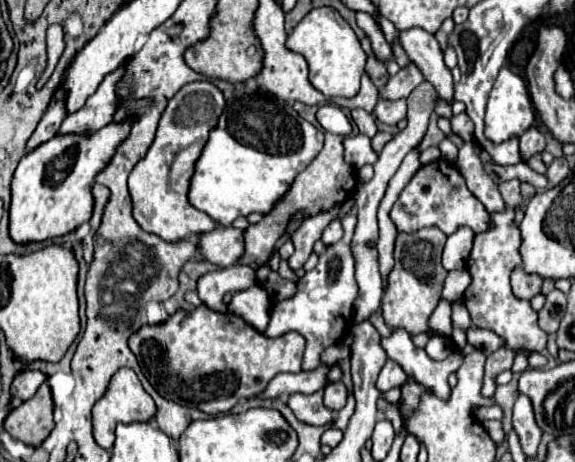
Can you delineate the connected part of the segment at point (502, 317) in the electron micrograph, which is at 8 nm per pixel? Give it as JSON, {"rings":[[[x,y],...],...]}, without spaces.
{"rings":[[[507,207],[501,213],[489,213],[489,229],[485,233],[475,235],[475,243],[473,243],[473,249],[469,253],[467,271],[471,275],[471,285],[469,285],[469,289],[465,289],[465,295],[463,295],[463,303],[465,303],[465,307],[471,315],[473,325],[497,333],[505,341],[505,347],[515,351],[515,371],[517,373],[527,369],[527,365],[529,365],[527,363],[527,353],[529,351],[541,353],[545,349],[545,343],[547,343],[547,333],[537,325],[537,311],[531,307],[529,301],[517,299],[511,291],[509,275],[511,275],[513,267],[517,267],[521,263],[519,247],[521,247],[521,235],[519,235],[519,227],[515,225],[515,211],[511,207]]]}

